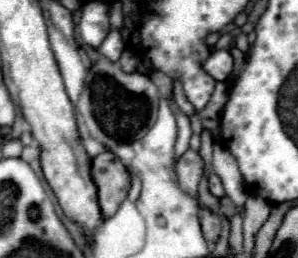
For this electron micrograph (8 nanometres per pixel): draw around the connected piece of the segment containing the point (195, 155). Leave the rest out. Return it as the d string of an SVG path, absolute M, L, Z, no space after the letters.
M187 150L179 160L177 160L177 166L175 166L175 172L177 172L177 178L179 178L179 186L191 194L191 196L197 196L197 186L203 178L203 172L205 172L205 164L203 164L203 158L199 156L199 152L195 150Z

